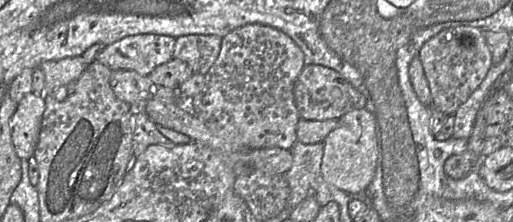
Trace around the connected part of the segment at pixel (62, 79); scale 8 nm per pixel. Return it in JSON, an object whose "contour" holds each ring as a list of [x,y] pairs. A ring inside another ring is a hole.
{"contour":[[[81,56],[42,62],[37,68],[45,75],[44,88],[40,94],[36,95],[45,99],[59,86],[75,83],[88,66],[89,64],[84,62]]]}

